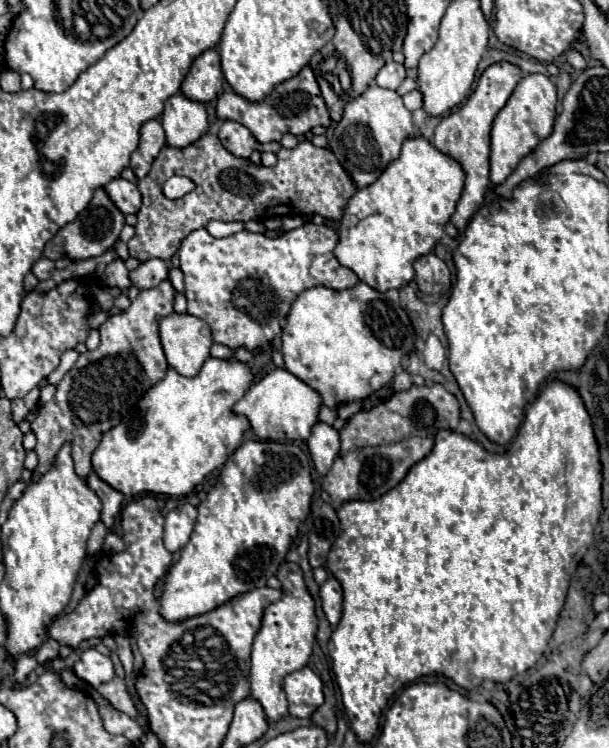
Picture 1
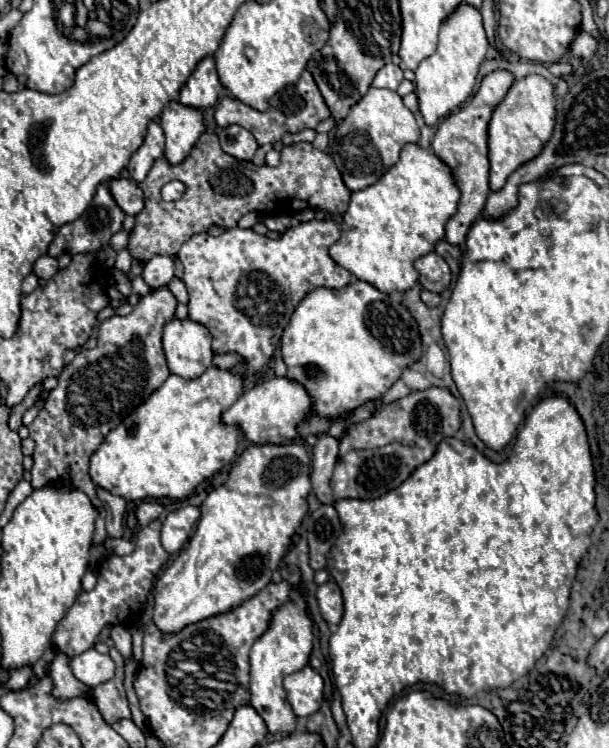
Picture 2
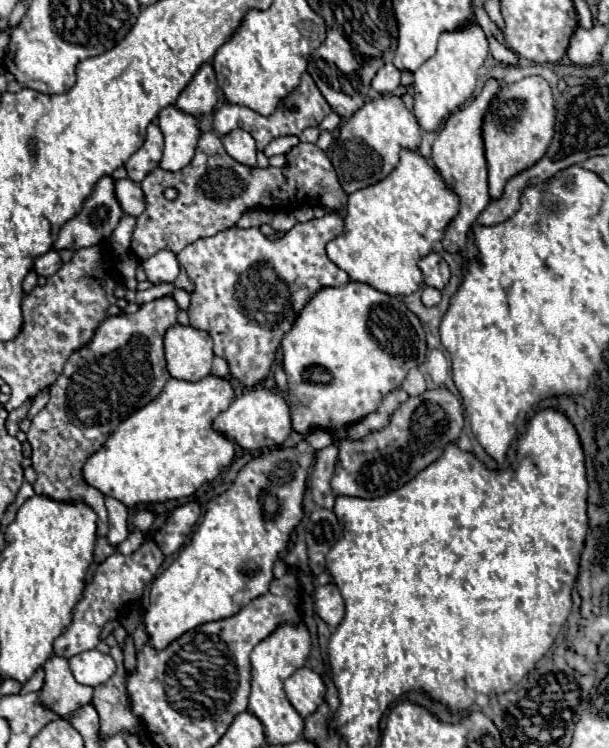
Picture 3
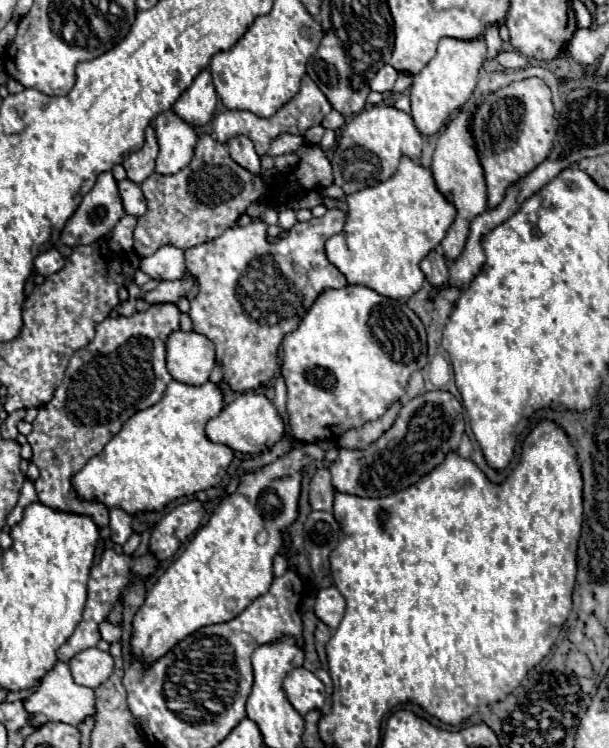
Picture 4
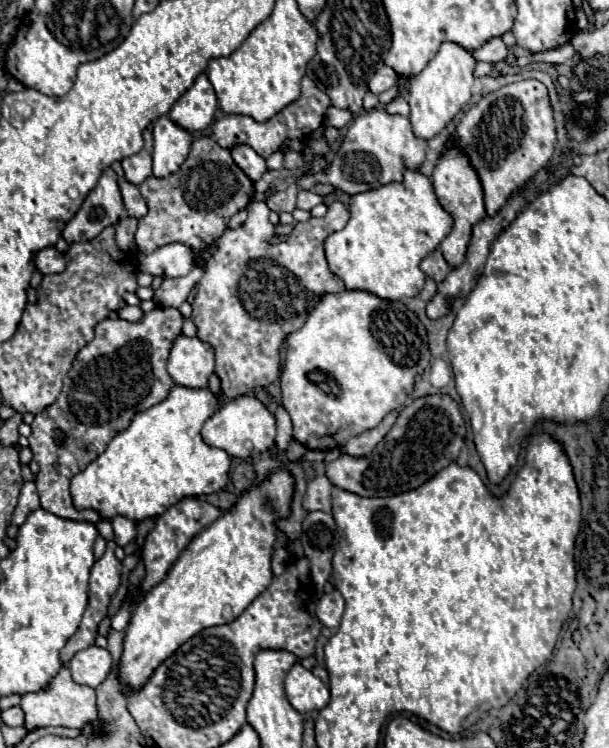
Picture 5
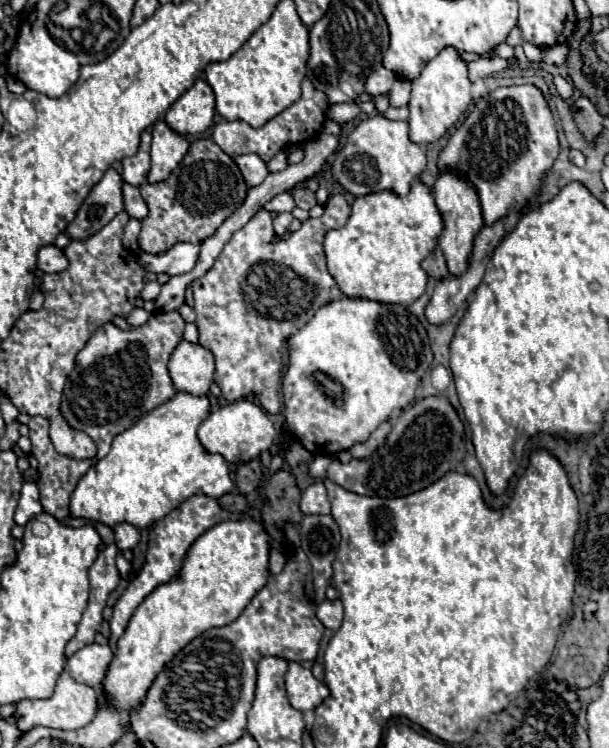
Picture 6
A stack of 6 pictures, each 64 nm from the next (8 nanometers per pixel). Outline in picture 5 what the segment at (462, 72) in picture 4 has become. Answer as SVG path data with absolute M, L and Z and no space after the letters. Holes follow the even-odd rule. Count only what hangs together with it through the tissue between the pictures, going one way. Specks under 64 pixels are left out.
M444 42L438 54L426 64L426 68L410 78L408 104L410 104L410 124L414 136L420 140L430 140L440 134L448 122L470 102L470 90L474 84L474 64L476 60L464 48L454 42Z

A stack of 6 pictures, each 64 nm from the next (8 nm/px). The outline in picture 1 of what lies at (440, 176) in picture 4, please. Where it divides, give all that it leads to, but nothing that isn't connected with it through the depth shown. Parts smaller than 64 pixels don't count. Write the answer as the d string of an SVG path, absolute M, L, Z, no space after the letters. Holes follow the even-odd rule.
M498 62L498 64L492 64L490 68L484 70L484 74L480 76L478 80L478 86L476 90L470 94L470 98L454 112L450 112L448 116L444 116L440 120L440 124L436 126L436 136L432 140L432 144L444 152L446 156L454 158L464 174L466 174L466 180L464 180L464 190L462 190L462 196L458 200L458 206L456 206L456 212L450 220L450 224L458 230L458 234L462 236L464 228L468 226L468 220L472 218L472 214L478 210L478 206L482 206L484 202L484 196L486 196L486 190L490 188L490 180L488 180L488 170L490 170L490 164L488 164L488 152L490 152L490 130L492 130L492 120L494 116L498 114L498 110L506 104L506 100L510 98L512 90L516 88L516 84L520 82L522 78L522 72L508 64L508 62Z

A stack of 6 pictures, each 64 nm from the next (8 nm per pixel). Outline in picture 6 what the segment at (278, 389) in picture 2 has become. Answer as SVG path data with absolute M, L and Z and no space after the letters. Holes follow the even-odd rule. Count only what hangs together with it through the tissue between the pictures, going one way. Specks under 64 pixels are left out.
M238 400L232 404L224 404L218 410L212 410L198 428L198 440L204 446L204 450L210 454L224 456L226 462L230 462L230 464L248 462L252 458L260 456L260 452L264 452L272 446L276 434L278 432L274 430L268 414L250 400Z

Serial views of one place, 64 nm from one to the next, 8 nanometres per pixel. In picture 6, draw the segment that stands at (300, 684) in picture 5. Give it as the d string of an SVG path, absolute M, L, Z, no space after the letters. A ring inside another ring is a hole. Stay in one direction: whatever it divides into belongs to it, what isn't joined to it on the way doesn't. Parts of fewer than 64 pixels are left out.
M298 662L288 664L286 672L286 692L288 700L296 710L314 710L324 698L330 696L330 690L324 682L316 680L308 668L302 668Z

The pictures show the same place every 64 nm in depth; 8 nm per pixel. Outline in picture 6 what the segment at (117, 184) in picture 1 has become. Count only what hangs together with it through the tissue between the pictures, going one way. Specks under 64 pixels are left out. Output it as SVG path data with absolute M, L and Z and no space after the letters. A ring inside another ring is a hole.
M124 184L124 186L122 186L122 192L124 192L124 210L126 210L132 218L142 220L144 216L148 216L148 208L146 208L146 204L144 204L144 198L142 198L138 186Z

